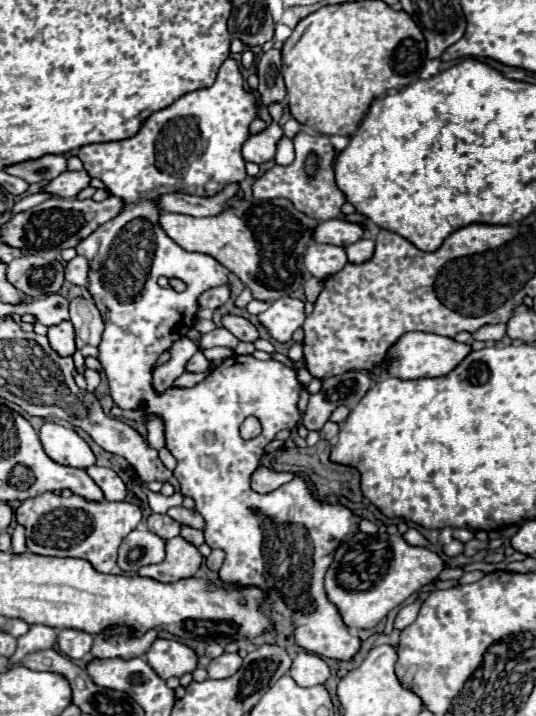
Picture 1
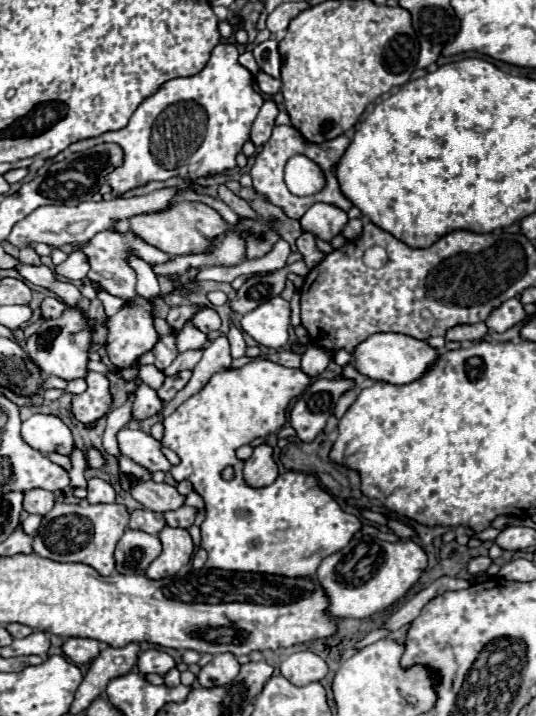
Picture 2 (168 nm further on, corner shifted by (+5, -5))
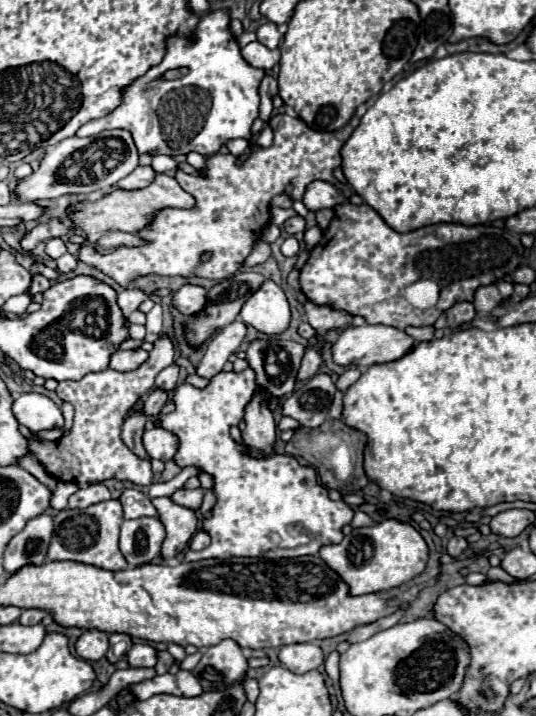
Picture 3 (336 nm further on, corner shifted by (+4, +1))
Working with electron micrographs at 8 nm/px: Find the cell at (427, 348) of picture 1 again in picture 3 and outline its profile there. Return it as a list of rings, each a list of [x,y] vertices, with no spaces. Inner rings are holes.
[[[363,325],[363,327],[353,327],[353,329],[347,327],[333,343],[333,359],[335,363],[345,365],[345,367],[367,369],[371,365],[391,363],[405,357],[407,353],[413,351],[415,345],[417,345],[415,339],[397,327],[389,327],[389,325]]]

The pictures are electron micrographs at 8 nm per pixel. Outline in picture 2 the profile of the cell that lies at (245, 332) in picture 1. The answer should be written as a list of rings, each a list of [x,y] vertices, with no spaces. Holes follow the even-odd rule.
[[[198,307],[198,311],[192,315],[192,323],[202,331],[202,333],[210,333],[220,329],[220,317],[212,307]]]

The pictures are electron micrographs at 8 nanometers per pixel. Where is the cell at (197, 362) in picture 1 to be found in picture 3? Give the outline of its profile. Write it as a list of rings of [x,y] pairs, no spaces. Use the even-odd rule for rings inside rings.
[[[155,387],[155,389],[151,391],[151,395],[147,397],[145,405],[143,405],[145,413],[147,413],[147,415],[159,415],[161,409],[163,409],[163,405],[167,403],[167,399],[169,399],[169,393],[167,393],[165,389]]]

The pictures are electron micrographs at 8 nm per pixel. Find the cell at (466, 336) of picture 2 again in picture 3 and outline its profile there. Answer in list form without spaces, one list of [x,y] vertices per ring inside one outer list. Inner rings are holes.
[[[459,303],[459,305],[453,305],[451,309],[447,309],[447,313],[443,313],[437,323],[433,325],[435,329],[445,329],[445,327],[461,327],[463,323],[469,323],[473,321],[475,317],[475,307],[471,303]]]

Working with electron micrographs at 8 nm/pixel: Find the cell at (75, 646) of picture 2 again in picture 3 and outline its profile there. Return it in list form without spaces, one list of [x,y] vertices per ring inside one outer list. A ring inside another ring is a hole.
[[[91,629],[91,631],[85,631],[77,641],[75,641],[75,651],[81,659],[85,661],[97,661],[101,657],[105,657],[109,649],[109,643],[107,643],[107,633],[103,631],[97,631],[97,629]]]

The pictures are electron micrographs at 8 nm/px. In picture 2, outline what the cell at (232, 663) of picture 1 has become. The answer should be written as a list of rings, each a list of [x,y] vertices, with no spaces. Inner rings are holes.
[[[220,653],[220,655],[214,655],[214,659],[200,669],[198,683],[208,689],[226,685],[238,675],[238,671],[240,671],[240,663],[236,661],[236,657],[230,653]]]

